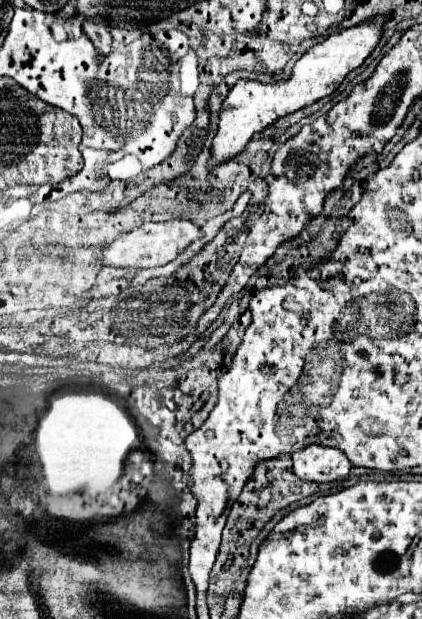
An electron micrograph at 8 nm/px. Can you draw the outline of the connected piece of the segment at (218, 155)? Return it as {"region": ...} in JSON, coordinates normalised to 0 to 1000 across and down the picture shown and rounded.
{"region":[[[889,27],[846,44],[789,53],[765,69],[742,73],[732,82],[713,89],[713,95],[699,102],[690,115],[690,124],[675,131],[618,134],[600,128],[566,128],[547,141],[533,163],[524,166],[519,205],[505,221],[495,263],[509,270],[562,254],[585,237],[595,221],[637,205],[642,199],[652,199],[652,192],[685,186],[704,176],[718,176],[727,170],[742,170],[761,157],[784,153],[822,124],[822,118],[846,111],[879,89],[879,82],[903,63],[903,34],[908,34],[903,27]]]}

